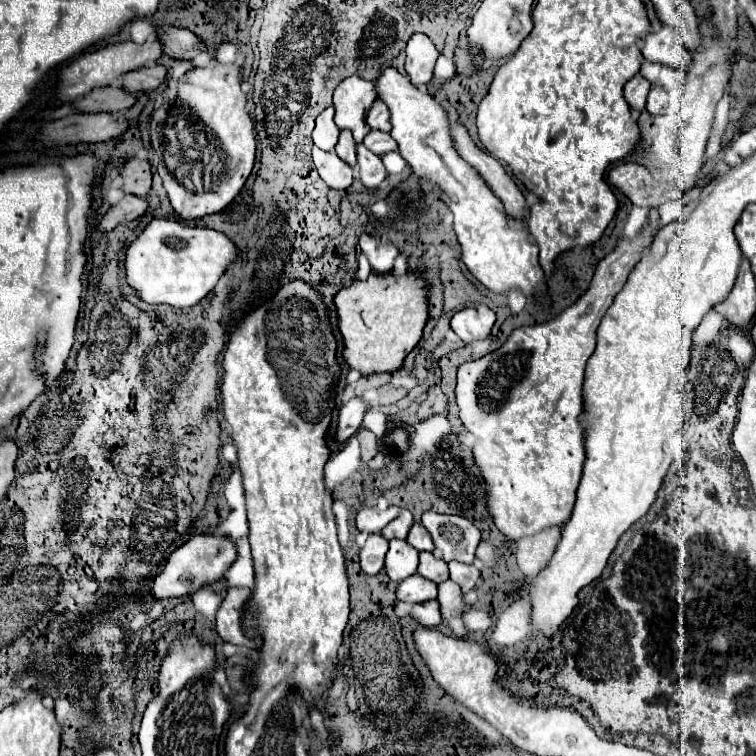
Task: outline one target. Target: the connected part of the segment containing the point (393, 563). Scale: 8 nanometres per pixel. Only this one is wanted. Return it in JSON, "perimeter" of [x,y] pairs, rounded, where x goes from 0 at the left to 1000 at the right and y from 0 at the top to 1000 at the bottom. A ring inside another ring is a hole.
{"perimeter":[[[517,713],[517,726],[509,739],[515,766],[528,771],[528,769],[549,761],[552,747],[554,747],[554,729],[549,724],[544,724],[538,716]]]}

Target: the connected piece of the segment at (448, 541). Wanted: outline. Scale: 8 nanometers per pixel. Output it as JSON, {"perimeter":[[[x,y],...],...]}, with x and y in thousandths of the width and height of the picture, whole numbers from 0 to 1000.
{"perimeter":[[[562,676],[560,697],[570,705],[575,724],[586,731],[586,742],[626,745],[636,705],[620,687]]]}

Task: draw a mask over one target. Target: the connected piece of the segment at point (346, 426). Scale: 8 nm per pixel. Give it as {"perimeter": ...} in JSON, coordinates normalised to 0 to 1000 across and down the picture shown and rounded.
{"perimeter":[[[478,525],[462,528],[448,544],[448,565],[446,565],[446,583],[456,583],[475,570],[475,562],[485,546],[488,536]]]}

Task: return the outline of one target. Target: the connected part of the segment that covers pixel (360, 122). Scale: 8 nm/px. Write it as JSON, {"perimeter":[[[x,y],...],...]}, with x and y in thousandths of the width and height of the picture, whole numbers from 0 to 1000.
{"perimeter":[[[472,99],[454,104],[440,123],[443,163],[448,171],[464,171],[472,189],[480,189],[483,179],[491,173],[483,155],[499,131],[496,112]]]}

